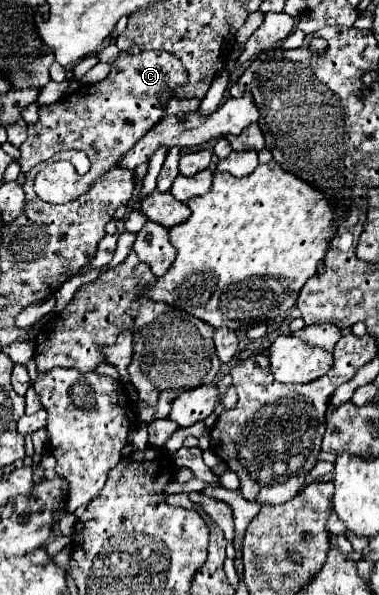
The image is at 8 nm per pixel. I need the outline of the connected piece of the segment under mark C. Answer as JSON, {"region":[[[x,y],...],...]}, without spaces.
{"region":[[[121,51],[111,63],[111,73],[107,79],[93,85],[79,85],[59,101],[39,109],[37,123],[29,125],[29,135],[19,147],[21,155],[17,163],[21,165],[21,173],[29,173],[35,165],[53,157],[53,153],[65,149],[85,151],[91,159],[91,169],[85,175],[77,175],[77,185],[69,185],[69,191],[65,191],[57,203],[69,203],[81,197],[97,177],[117,167],[117,159],[159,123],[173,89],[183,83],[185,69],[181,69],[181,63],[171,53]]]}

